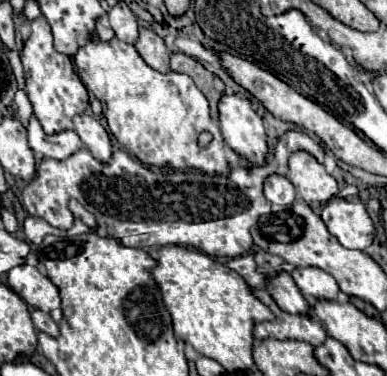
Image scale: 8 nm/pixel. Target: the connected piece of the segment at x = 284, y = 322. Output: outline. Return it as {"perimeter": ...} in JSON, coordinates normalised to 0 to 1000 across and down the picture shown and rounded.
{"perimeter":[[[664,766],[654,771],[654,782],[680,803],[690,809],[705,835],[711,835],[711,851],[705,856],[674,856],[659,867],[659,883],[654,894],[664,904],[680,904],[680,899],[716,899],[716,904],[783,904],[783,910],[798,910],[809,920],[829,920],[829,910],[840,910],[845,888],[829,867],[829,856],[804,840],[804,835],[788,835],[788,846],[778,846],[778,835],[736,835],[736,824],[726,824],[705,793]]]}

